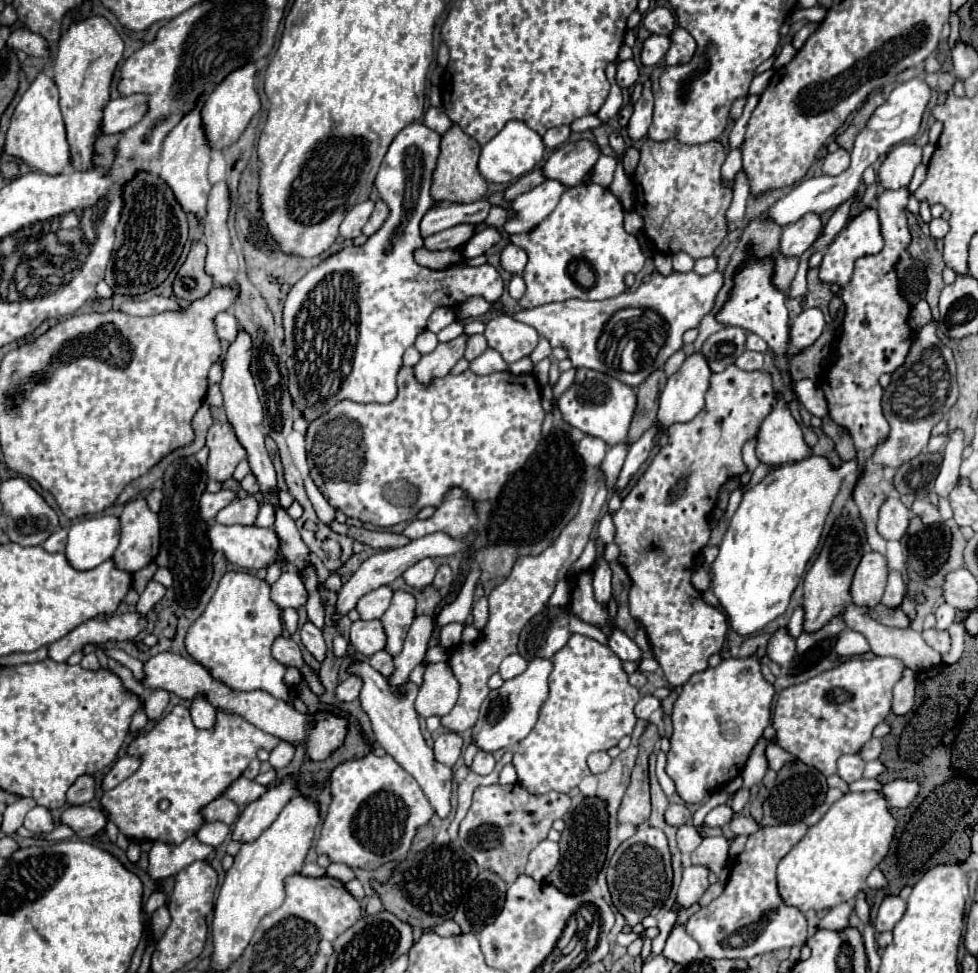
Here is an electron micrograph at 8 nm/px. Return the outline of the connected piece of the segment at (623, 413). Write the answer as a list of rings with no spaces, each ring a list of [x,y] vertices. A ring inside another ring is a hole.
[[[578,369],[572,387],[558,399],[558,407],[564,415],[564,421],[578,427],[586,435],[600,437],[608,445],[614,445],[628,439],[630,421],[636,409],[636,391],[610,375],[592,369]]]

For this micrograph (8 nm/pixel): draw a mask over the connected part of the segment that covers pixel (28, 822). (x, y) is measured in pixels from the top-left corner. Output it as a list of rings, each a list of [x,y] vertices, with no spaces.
[[[34,807],[24,819],[24,827],[34,835],[44,835],[54,829],[54,819],[46,807]]]

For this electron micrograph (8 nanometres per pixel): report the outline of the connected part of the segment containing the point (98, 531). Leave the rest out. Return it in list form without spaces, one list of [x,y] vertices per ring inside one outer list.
[[[114,515],[86,517],[68,529],[66,557],[74,569],[86,571],[110,559],[120,541],[120,519]]]

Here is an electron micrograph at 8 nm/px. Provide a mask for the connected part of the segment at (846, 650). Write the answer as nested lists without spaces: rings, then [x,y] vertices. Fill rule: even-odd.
[[[848,629],[848,631],[842,631],[838,635],[836,651],[842,657],[852,657],[852,655],[868,653],[870,651],[870,645],[868,645],[868,639],[862,633],[856,633],[856,631],[850,631]]]

